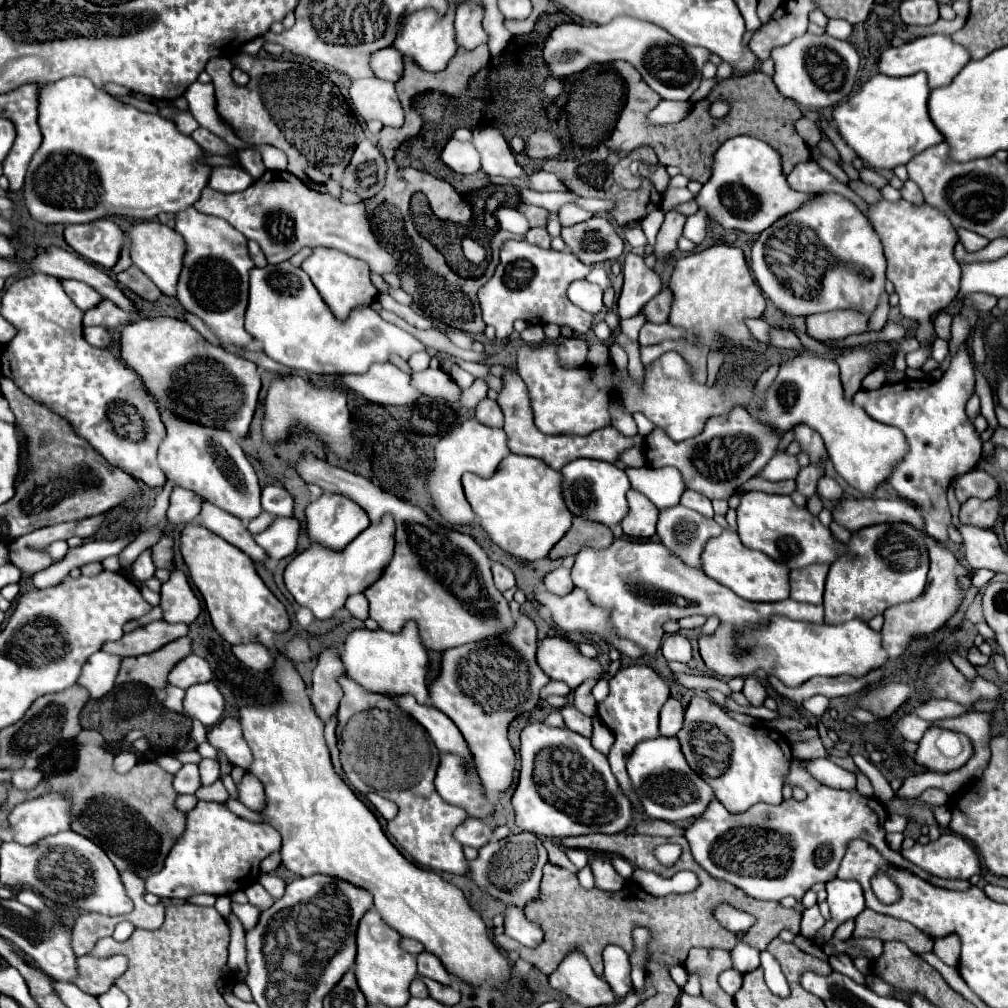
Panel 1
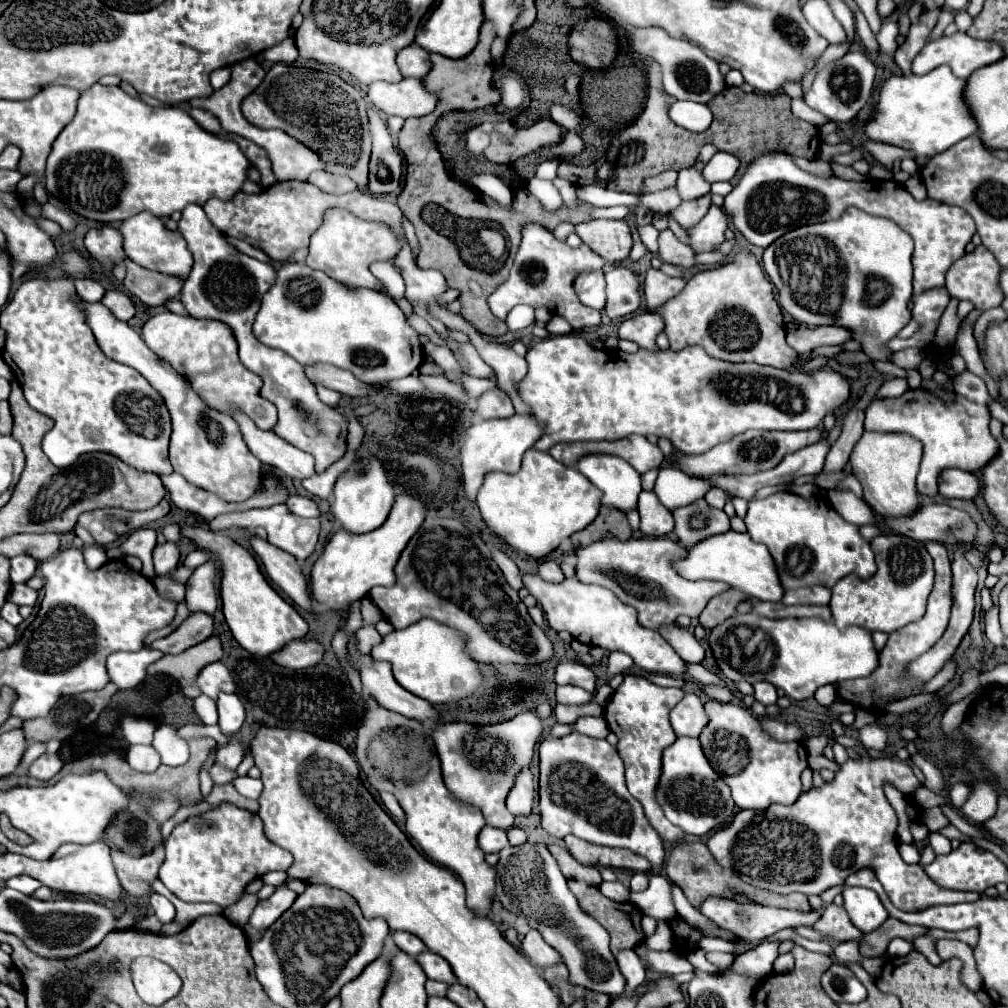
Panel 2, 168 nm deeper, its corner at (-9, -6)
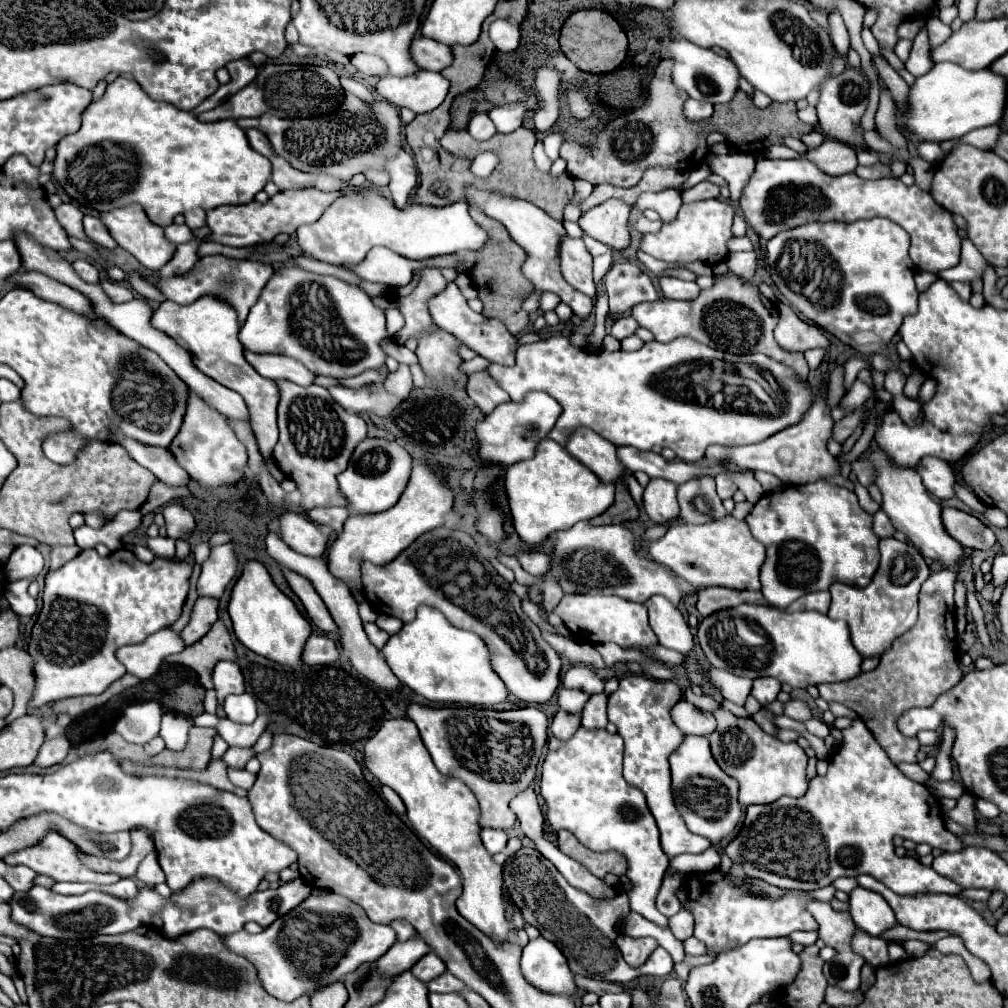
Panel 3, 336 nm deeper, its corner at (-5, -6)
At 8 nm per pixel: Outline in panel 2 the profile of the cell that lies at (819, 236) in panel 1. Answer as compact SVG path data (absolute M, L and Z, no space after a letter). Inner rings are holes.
M849 208L839 220L801 226L777 238L763 254L763 270L779 292L781 308L799 324L847 328L873 362L891 362L887 342L911 320L911 254L913 238L893 220Z

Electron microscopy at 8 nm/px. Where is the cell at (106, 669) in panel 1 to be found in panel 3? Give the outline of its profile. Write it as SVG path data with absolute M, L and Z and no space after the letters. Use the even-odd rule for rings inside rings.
M163 628L155 634L151 634L145 642L135 644L135 646L123 646L117 650L117 660L125 664L127 674L137 676L139 680L151 678L163 660L171 654L177 654L185 648L183 640L179 638L177 632L171 628Z

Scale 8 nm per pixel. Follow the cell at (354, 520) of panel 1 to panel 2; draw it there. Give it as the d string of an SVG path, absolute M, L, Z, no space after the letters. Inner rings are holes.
M365 456L337 478L331 508L333 516L343 524L345 530L363 534L379 528L387 520L393 502L395 502L395 486L391 484L389 474L383 468L381 460L377 460L375 456Z

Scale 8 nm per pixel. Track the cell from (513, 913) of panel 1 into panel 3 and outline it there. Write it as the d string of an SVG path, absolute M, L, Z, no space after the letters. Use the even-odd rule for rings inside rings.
M543 936L529 940L521 956L523 976L539 990L553 994L575 994L573 974L561 950Z

